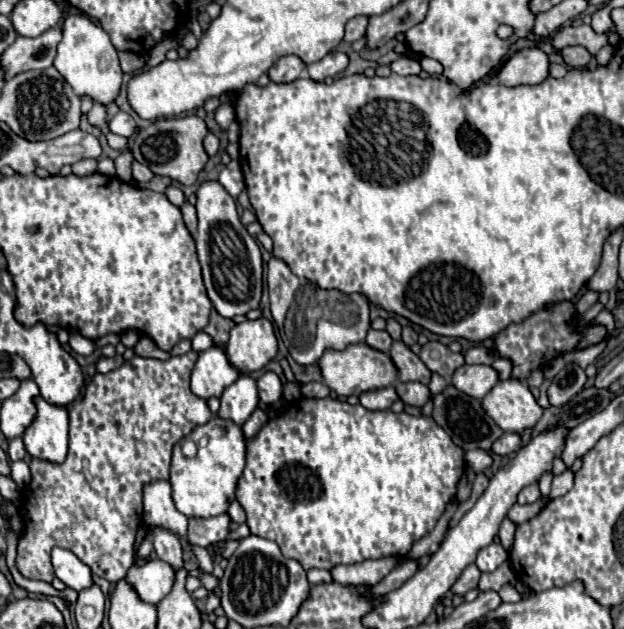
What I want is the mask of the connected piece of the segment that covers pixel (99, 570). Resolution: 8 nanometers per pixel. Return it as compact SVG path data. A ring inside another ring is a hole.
M190 350L182 356L170 356L168 360L156 360L156 358L142 358L142 356L134 356L132 360L124 362L120 368L108 372L108 374L94 374L92 380L84 386L82 396L78 396L72 406L70 406L70 448L68 448L68 456L62 464L52 464L48 460L38 460L32 458L30 460L30 472L32 472L32 480L26 486L26 490L22 492L22 506L18 508L20 518L22 518L22 536L18 540L18 554L16 554L16 568L24 578L30 580L44 580L44 582L52 582L54 580L54 568L52 568L52 560L50 560L50 552L54 546L64 548L74 552L80 560L84 560L84 564L92 570L92 574L106 578L108 582L118 582L120 578L124 578L124 574L128 572L128 568L134 564L134 542L136 542L136 530L142 524L142 490L144 486L156 482L156 480L168 480L170 474L170 458L172 458L172 448L178 440L182 440L188 432L192 432L196 426L206 424L212 416L208 404L204 398L198 398L192 390L190 390L190 374L194 370L194 364L198 360L198 352Z

